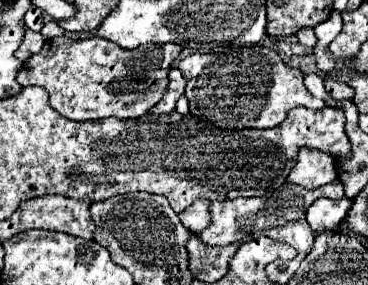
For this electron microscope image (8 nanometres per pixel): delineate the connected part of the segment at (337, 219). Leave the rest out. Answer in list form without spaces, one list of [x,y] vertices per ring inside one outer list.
[[[327,198],[317,200],[307,210],[307,222],[311,224],[315,234],[323,232],[323,230],[335,230],[345,220],[349,206],[351,206],[349,198],[343,198],[337,202],[327,200]]]

